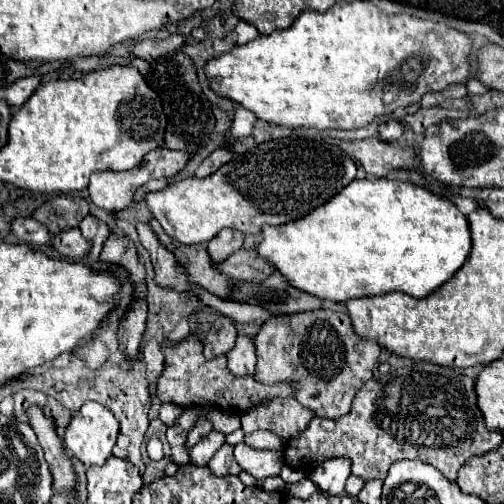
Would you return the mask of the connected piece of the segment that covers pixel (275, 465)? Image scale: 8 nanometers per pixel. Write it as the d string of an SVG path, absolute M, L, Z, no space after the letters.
M244 442L234 446L234 456L242 470L252 474L254 478L266 478L266 476L276 476L280 474L282 468L282 456L266 450L256 450L246 446Z

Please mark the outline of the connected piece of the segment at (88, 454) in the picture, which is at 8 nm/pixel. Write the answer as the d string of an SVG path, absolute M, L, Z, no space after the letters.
M86 402L72 414L64 434L64 446L86 466L102 466L112 454L116 436L118 420L112 412L98 402Z

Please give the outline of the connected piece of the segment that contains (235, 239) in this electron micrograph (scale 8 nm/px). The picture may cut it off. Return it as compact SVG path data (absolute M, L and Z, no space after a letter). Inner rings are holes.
M226 228L224 232L216 234L214 240L208 242L208 252L210 252L212 262L214 264L224 262L232 252L240 250L242 244L244 244L244 234L232 230L232 228Z

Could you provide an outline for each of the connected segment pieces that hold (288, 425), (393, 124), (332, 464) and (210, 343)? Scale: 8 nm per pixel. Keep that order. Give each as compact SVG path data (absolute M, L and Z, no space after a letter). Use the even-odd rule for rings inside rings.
M268 398L240 416L244 433L270 430L276 432L282 440L288 440L298 436L314 414L310 414L308 408L298 404L294 398Z
M386 120L378 126L378 136L384 142L396 142L402 136L402 124L398 120Z
M330 458L318 464L308 478L326 494L342 494L344 482L350 476L350 460L348 458Z
M220 316L210 332L204 336L204 356L210 360L214 356L222 356L222 354L228 354L232 348L234 348L234 342L236 342L236 328L234 328L234 322L228 320L226 316Z

